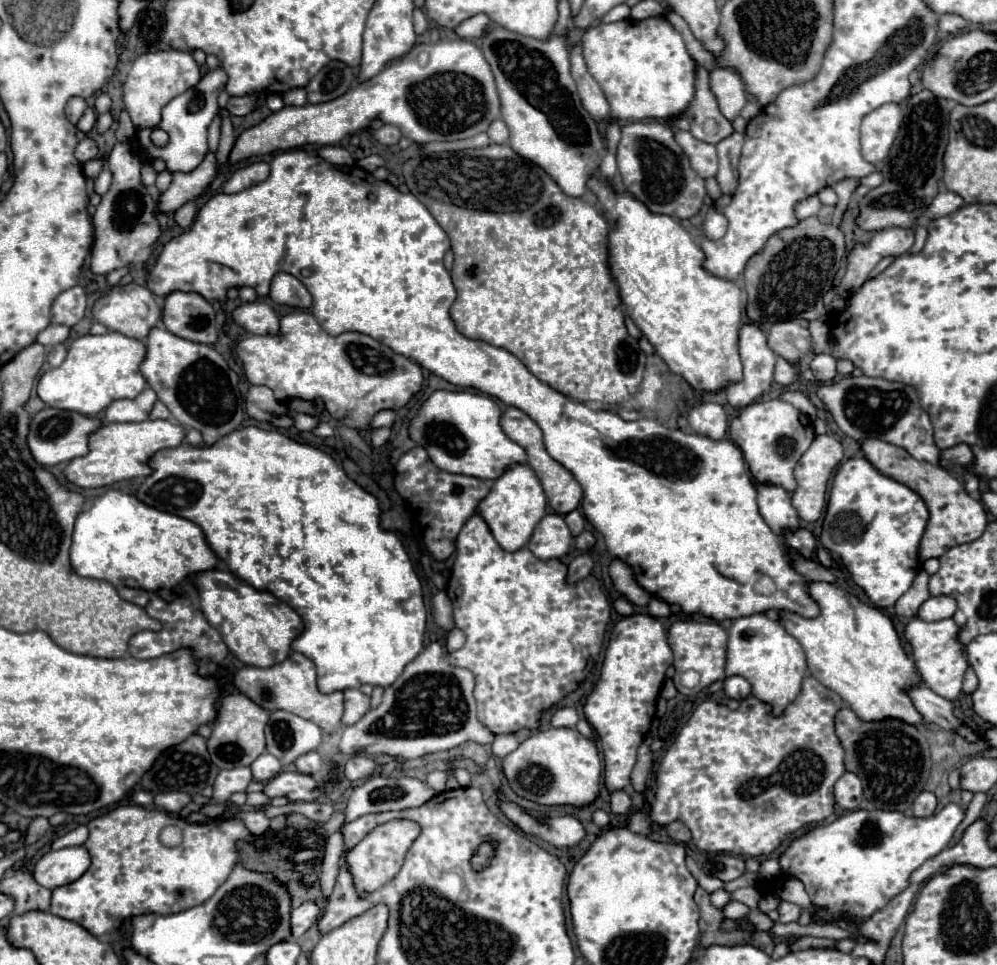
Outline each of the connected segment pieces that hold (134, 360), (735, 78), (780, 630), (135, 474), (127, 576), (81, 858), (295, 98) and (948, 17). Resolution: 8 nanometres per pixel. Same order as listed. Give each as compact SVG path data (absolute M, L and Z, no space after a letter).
M105 332L101 336L93 336L93 334L85 334L79 336L69 352L67 358L61 366L57 368L49 368L37 382L37 396L51 408L61 408L61 410L73 410L73 412L81 412L85 416L95 416L101 410L105 410L113 400L119 398L135 398L143 388L145 388L145 378L139 372L139 364L145 358L145 344L139 340L133 340L129 336L123 336L119 332Z
M719 68L709 74L711 90L717 96L719 110L727 120L733 120L739 116L741 108L745 106L745 86L739 78L739 74L733 68Z
M763 614L733 620L727 638L725 674L743 676L745 680L749 680L753 686L753 696L763 702L769 702L775 714L779 714L789 702L795 700L801 690L805 670L807 662L801 644L791 634L787 634L787 630L779 622L769 620Z
M143 420L143 422L125 422L125 424L103 424L95 434L91 434L89 448L91 452L83 458L75 458L67 464L65 476L69 482L81 488L101 488L111 486L129 478L145 478L153 470L149 460L155 452L163 448L181 446L185 440L185 426L169 420Z
M121 490L103 492L91 508L77 514L69 558L79 576L111 582L115 588L131 586L159 592L165 600L175 598L171 586L189 574L217 566L217 558L195 522L151 508L135 494Z
M73 846L63 850L51 850L33 868L35 880L53 890L57 886L65 886L81 878L91 866L91 858L85 846Z
M293 88L289 92L283 94L283 102L287 106L305 106L307 104L307 94L305 94L305 88Z
M943 14L939 16L939 30L945 34L959 34L969 28L969 22L957 14Z

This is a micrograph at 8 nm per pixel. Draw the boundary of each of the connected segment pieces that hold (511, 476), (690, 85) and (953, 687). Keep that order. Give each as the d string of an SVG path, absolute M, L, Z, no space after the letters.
M511 464L497 480L489 494L479 502L479 512L489 524L495 540L509 552L523 548L533 534L533 528L547 512L547 498L543 494L541 482L537 480L535 472L527 464Z
M663 16L599 24L585 30L581 46L587 70L601 84L615 120L679 118L695 96L697 62L689 56L683 36Z
M911 618L903 630L905 640L913 648L913 662L923 684L931 688L933 692L937 692L939 696L949 698L949 700L955 700L959 696L963 674L967 670L967 652L965 652L965 646L961 646L955 640L957 632L959 628L955 626L951 618L945 618L939 622L923 622L921 618Z

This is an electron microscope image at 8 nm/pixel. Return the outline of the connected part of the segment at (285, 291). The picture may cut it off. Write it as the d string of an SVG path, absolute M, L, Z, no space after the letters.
M277 272L271 280L271 300L279 302L279 304L287 304L287 306L295 306L295 308L311 308L311 294L307 292L307 288L291 274L287 272Z

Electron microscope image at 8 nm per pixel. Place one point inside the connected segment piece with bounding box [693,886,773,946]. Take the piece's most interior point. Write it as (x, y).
(710, 923)

